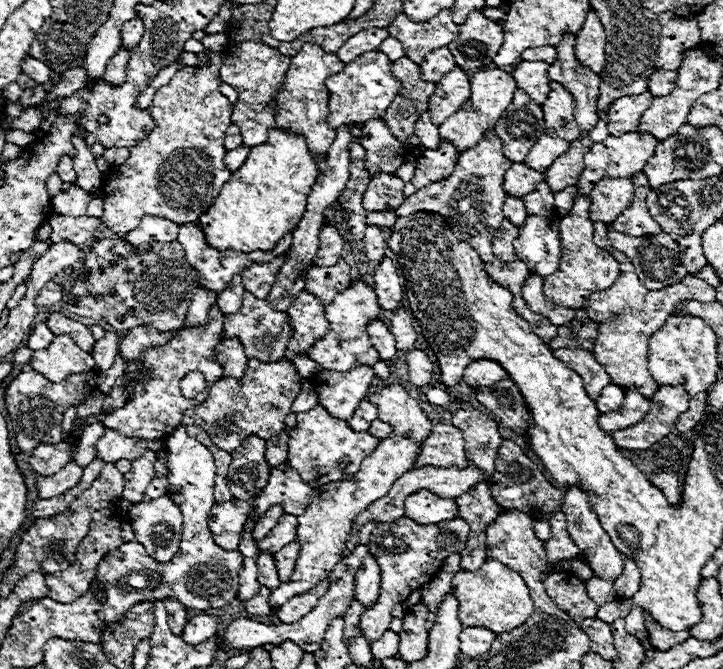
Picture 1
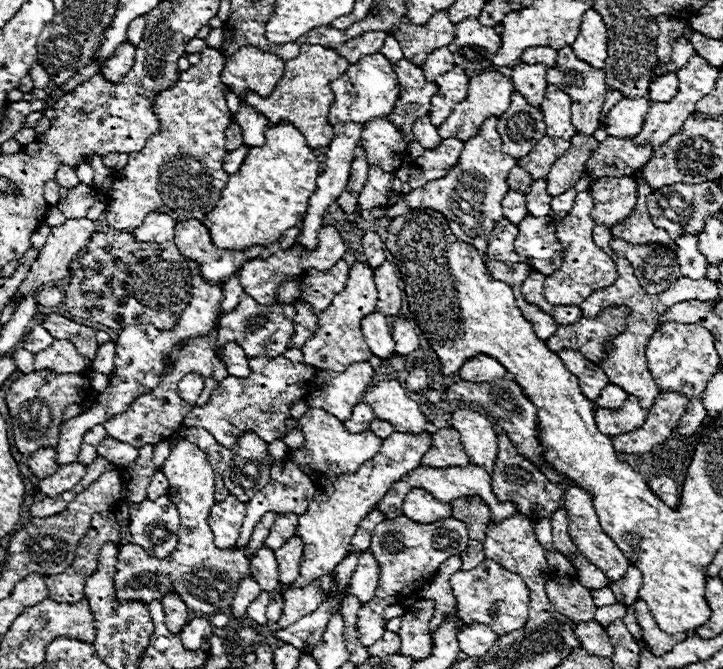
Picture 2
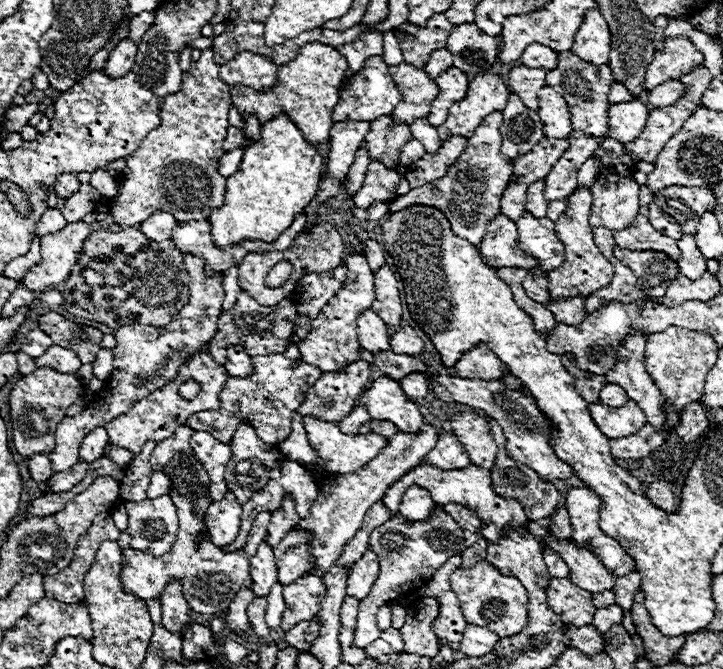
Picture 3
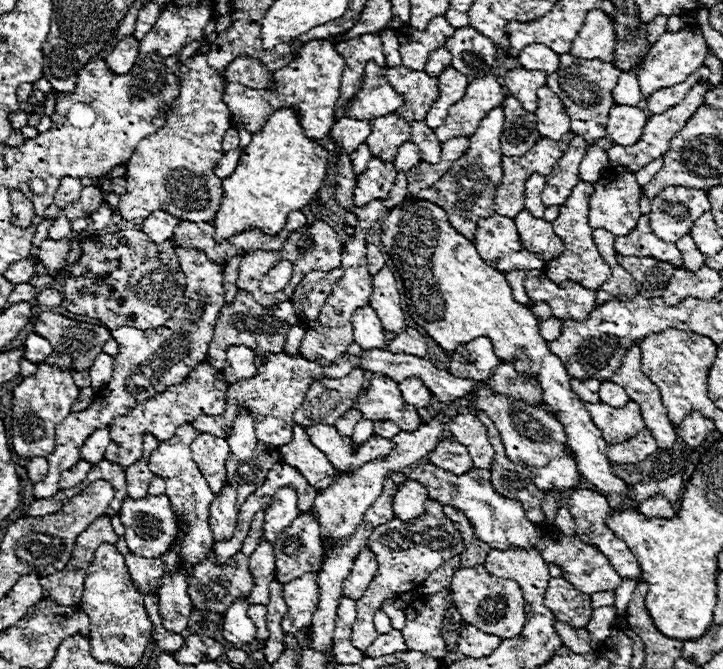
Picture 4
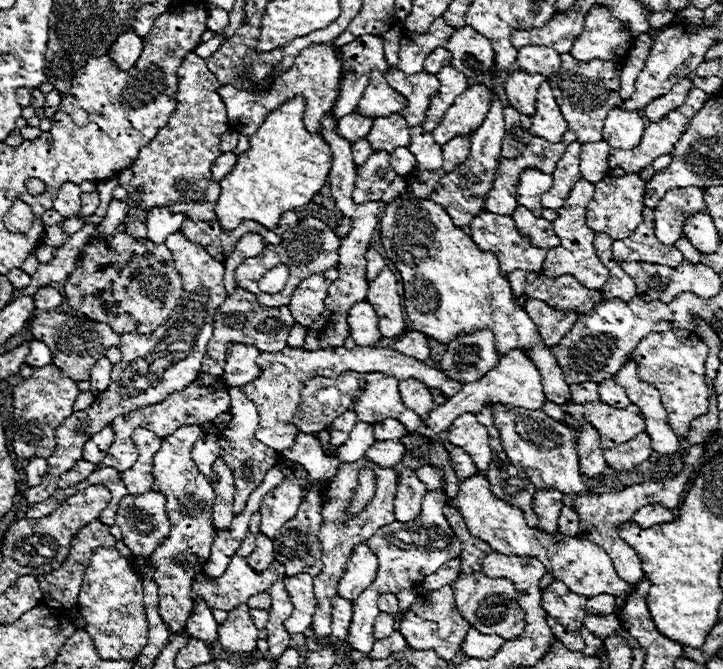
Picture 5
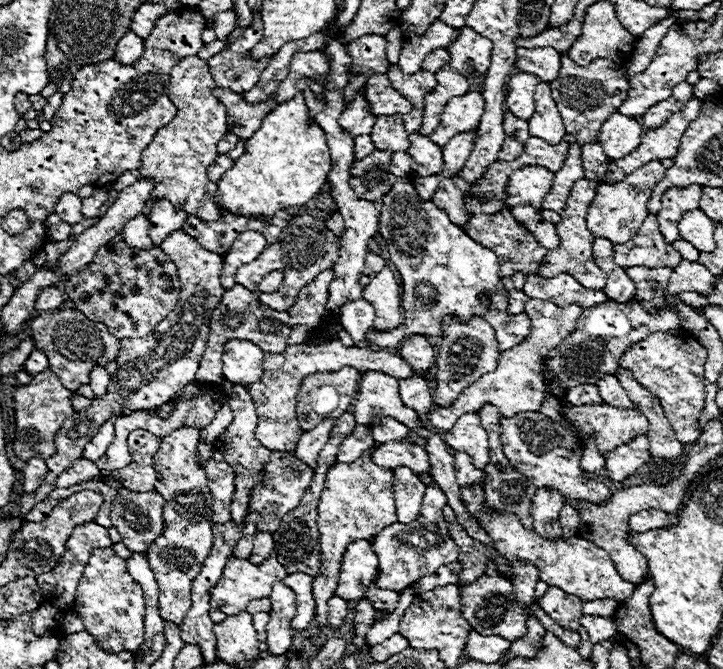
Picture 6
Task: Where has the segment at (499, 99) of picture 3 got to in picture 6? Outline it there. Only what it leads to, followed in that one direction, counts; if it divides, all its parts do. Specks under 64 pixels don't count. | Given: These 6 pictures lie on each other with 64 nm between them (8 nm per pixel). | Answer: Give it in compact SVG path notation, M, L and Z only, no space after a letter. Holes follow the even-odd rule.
M470 90L462 96L456 96L446 104L438 128L430 134L434 144L444 146L452 136L476 130L484 114L484 96L476 90Z

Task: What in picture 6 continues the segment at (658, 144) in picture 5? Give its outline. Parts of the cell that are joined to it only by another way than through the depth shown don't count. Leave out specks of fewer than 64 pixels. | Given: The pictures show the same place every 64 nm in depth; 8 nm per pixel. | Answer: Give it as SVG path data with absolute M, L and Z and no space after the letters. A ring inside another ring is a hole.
M692 96L690 102L676 114L672 114L666 124L646 130L642 134L640 146L626 154L622 160L616 160L614 164L628 176L636 168L652 162L652 160L662 160L662 158L674 158L674 152L678 152L680 138L686 132L688 124L698 116L702 108L702 100Z

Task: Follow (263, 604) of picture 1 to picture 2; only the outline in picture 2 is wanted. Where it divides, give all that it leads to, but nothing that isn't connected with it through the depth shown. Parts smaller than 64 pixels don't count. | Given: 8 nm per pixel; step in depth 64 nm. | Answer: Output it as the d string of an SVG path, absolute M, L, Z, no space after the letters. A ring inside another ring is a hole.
M262 590L262 592L258 594L258 598L246 608L246 614L248 614L252 620L256 620L260 626L266 624L266 606L268 606L268 602L270 602L270 592Z

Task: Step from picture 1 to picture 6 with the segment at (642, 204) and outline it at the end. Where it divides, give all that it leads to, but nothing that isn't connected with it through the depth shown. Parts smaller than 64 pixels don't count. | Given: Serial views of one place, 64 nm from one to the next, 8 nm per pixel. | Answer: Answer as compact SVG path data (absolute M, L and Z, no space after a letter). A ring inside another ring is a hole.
M648 214L642 228L636 236L624 244L614 244L614 262L618 266L648 266L648 268L676 268L682 256L666 244L664 236L660 234L660 226L654 214Z

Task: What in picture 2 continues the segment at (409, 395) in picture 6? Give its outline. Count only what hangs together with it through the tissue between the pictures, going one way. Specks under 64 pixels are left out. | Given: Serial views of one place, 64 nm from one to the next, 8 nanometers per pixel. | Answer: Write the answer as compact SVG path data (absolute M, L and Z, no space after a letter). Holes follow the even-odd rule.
M414 366L410 372L408 372L408 378L406 378L406 388L410 392L422 392L428 388L428 372L424 366Z

